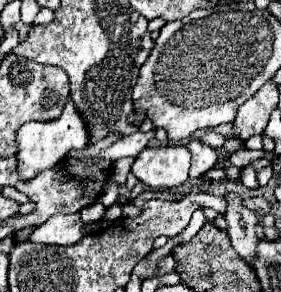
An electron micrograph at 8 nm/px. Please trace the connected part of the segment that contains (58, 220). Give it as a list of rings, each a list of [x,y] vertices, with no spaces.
[[[57,214],[45,224],[37,226],[29,236],[31,242],[71,246],[85,236],[85,224],[79,214]]]

